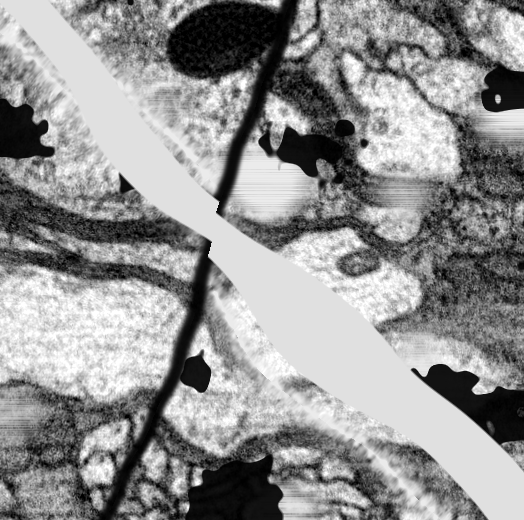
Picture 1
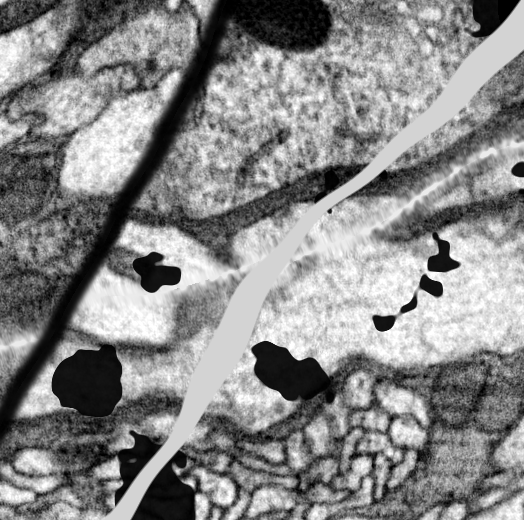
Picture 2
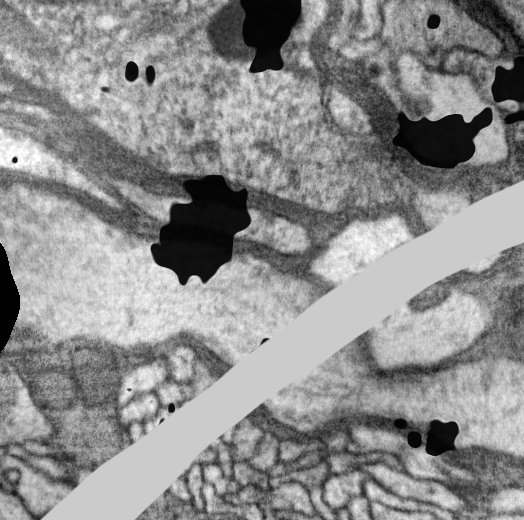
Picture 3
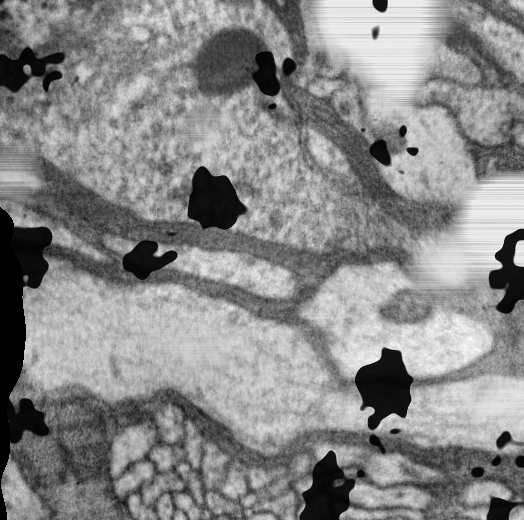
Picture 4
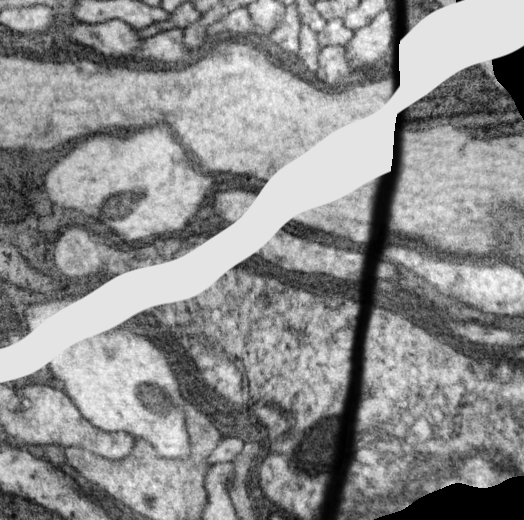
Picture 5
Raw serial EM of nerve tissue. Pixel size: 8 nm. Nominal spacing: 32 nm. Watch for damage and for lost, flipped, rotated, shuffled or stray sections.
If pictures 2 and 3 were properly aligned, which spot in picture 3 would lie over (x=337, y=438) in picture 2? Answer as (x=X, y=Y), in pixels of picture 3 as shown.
(x=234, y=445)

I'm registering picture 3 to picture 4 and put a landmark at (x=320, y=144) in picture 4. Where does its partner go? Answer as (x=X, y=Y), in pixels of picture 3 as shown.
(x=343, y=105)

